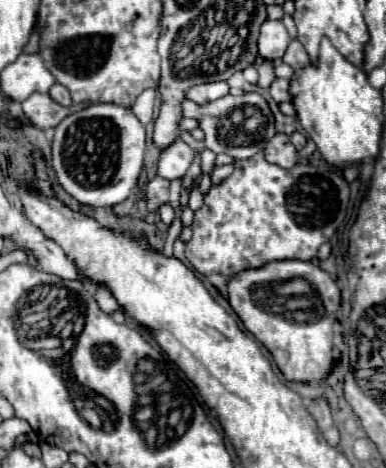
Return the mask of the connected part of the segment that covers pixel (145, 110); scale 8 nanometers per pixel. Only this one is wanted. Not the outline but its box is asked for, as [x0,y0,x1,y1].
[133,89,155,125]

